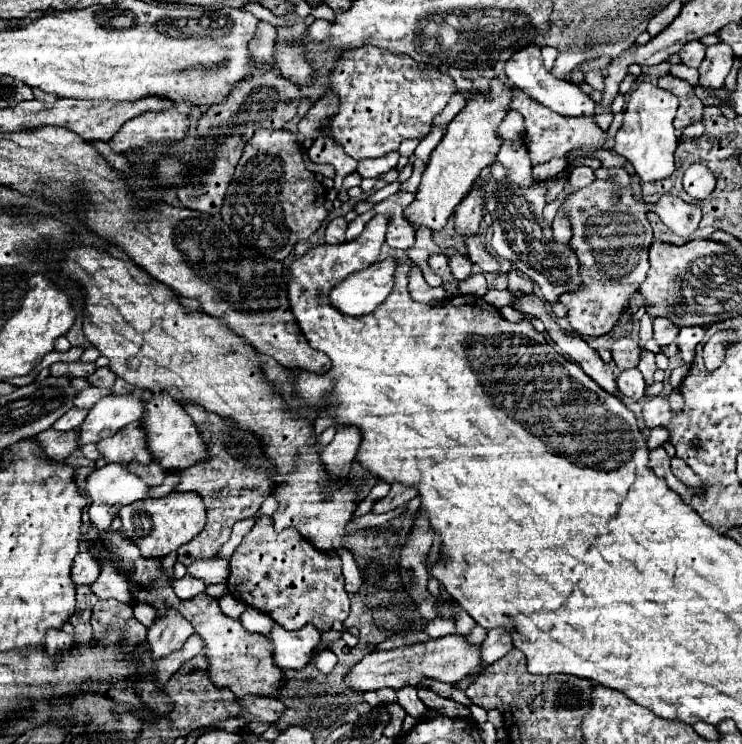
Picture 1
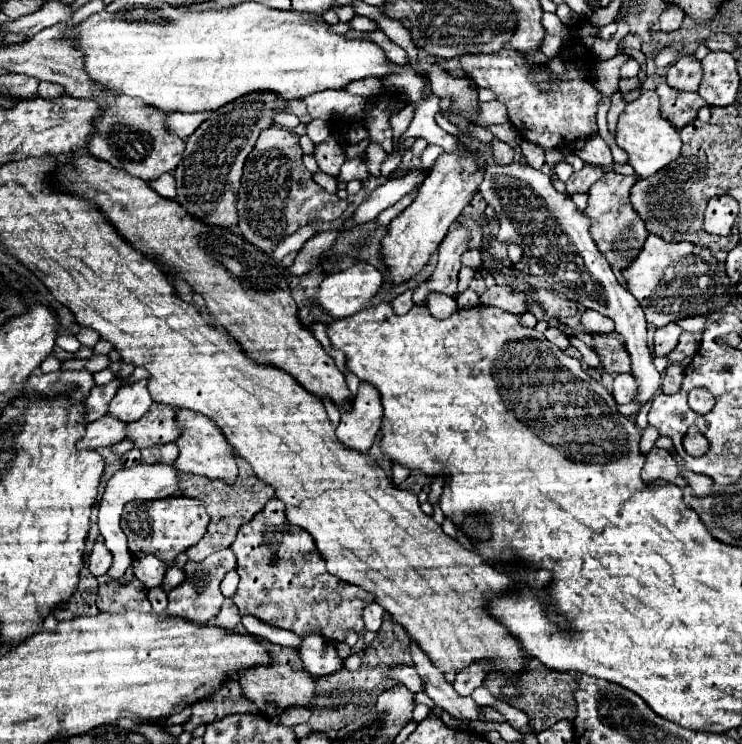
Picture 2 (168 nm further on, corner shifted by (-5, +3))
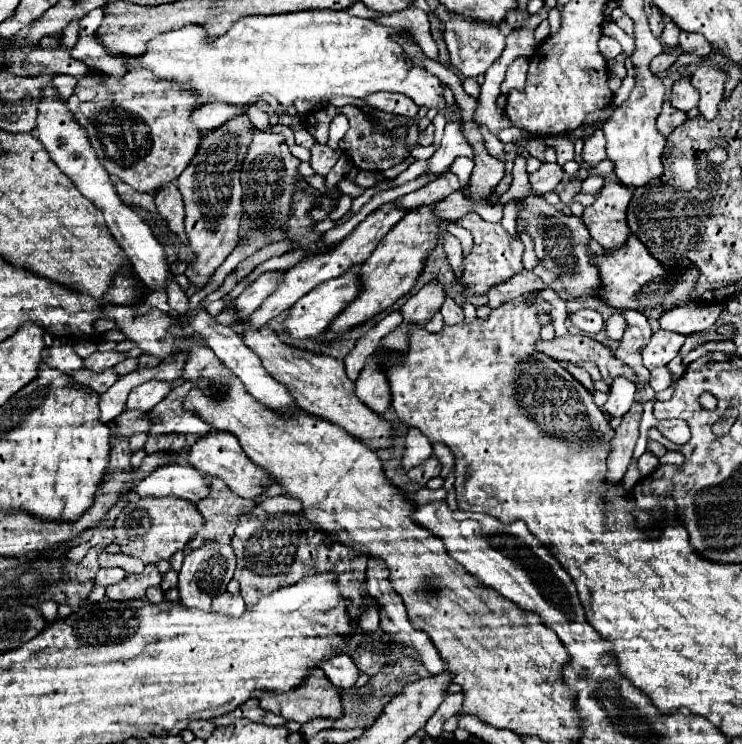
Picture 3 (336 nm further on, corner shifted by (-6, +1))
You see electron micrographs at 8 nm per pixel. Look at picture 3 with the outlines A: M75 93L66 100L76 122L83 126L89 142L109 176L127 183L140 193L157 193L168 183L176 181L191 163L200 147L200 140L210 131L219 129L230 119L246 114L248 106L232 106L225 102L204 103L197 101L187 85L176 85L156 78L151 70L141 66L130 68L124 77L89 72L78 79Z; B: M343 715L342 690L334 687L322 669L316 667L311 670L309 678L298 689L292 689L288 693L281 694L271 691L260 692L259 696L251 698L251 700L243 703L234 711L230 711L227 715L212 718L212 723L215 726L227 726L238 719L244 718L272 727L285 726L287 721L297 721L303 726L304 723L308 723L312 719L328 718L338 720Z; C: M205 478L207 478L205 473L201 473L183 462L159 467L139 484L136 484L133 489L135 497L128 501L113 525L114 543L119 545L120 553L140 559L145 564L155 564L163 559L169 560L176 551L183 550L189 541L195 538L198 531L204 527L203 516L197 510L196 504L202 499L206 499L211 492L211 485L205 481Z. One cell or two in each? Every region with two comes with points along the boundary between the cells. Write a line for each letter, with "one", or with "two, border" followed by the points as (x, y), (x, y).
A: two, border (204, 104), (198, 106), (191, 113), (190, 119), (199, 128), (208, 131)
B: two, border (257, 697), (259, 704), (263, 708), (287, 720)
C: two, border (135, 497), (174, 494), (191, 500), (195, 504)

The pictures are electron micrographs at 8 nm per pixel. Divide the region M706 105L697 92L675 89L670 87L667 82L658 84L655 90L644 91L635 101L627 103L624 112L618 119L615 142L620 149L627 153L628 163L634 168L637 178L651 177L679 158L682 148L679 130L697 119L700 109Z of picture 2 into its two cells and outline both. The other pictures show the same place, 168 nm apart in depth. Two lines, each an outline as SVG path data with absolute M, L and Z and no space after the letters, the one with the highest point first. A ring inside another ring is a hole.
M667 82L658 84L655 90L661 101L662 115L678 130L697 119L700 109L707 105L697 92L675 89Z
M656 90L644 91L635 101L628 102L624 112L621 113L618 119L617 125L615 142L620 149L627 153L628 163L634 168L637 178L651 177L679 158L682 148L679 130L674 125L671 125L670 121L665 120L665 117L662 115L661 101L659 101Z

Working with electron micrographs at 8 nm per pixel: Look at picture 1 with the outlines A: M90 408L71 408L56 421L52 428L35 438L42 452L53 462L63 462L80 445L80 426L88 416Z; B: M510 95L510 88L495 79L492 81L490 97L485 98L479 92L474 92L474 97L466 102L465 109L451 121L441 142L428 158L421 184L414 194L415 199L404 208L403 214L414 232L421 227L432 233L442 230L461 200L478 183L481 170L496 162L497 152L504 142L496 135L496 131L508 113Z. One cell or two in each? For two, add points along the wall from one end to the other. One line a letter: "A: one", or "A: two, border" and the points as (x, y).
A: two, border (79, 427), (68, 430), (52, 428)
B: one

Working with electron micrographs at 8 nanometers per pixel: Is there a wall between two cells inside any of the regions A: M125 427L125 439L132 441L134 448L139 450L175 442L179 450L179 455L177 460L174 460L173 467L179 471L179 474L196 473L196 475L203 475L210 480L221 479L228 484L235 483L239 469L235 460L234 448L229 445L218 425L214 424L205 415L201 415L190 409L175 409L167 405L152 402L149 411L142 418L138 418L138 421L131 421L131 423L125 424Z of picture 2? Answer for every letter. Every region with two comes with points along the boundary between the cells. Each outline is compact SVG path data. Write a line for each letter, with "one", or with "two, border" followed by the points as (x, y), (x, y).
A: two, border (175, 409), (176, 426), (180, 430), (175, 442)

